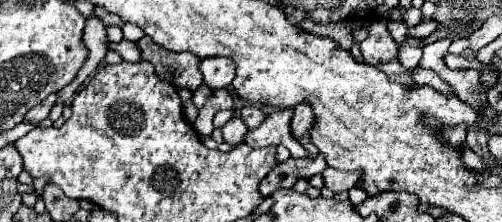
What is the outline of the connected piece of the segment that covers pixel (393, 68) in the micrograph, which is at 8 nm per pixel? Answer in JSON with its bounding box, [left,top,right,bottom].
[377,60,413,76]

